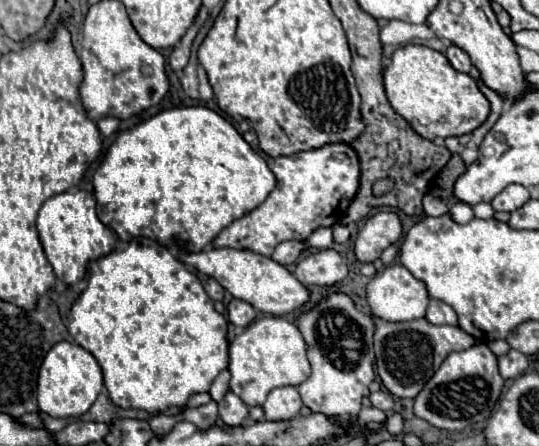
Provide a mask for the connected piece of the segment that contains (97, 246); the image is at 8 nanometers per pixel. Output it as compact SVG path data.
M83 190L51 196L39 210L37 232L55 276L65 284L75 284L77 280L81 280L85 276L87 262L109 254L117 242L117 234L97 218L93 194Z

